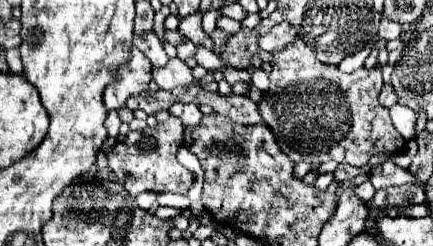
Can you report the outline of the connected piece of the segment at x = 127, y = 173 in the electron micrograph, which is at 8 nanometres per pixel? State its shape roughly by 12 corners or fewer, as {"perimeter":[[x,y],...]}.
{"perimeter":[[169,117],[129,131],[103,179],[143,191],[187,193],[177,161],[183,123]]}

